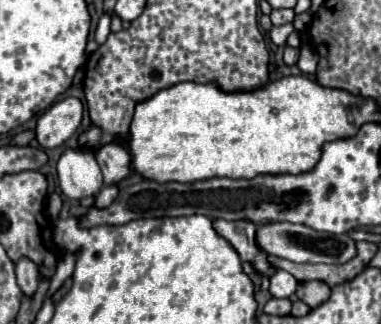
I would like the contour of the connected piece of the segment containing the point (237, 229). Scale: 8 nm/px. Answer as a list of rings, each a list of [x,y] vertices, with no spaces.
[[[211,219],[217,235],[229,241],[229,245],[239,253],[239,257],[247,263],[251,263],[257,271],[263,275],[275,273],[273,267],[267,263],[267,255],[255,245],[255,225],[247,223],[247,219],[241,221],[225,221],[225,219]]]

